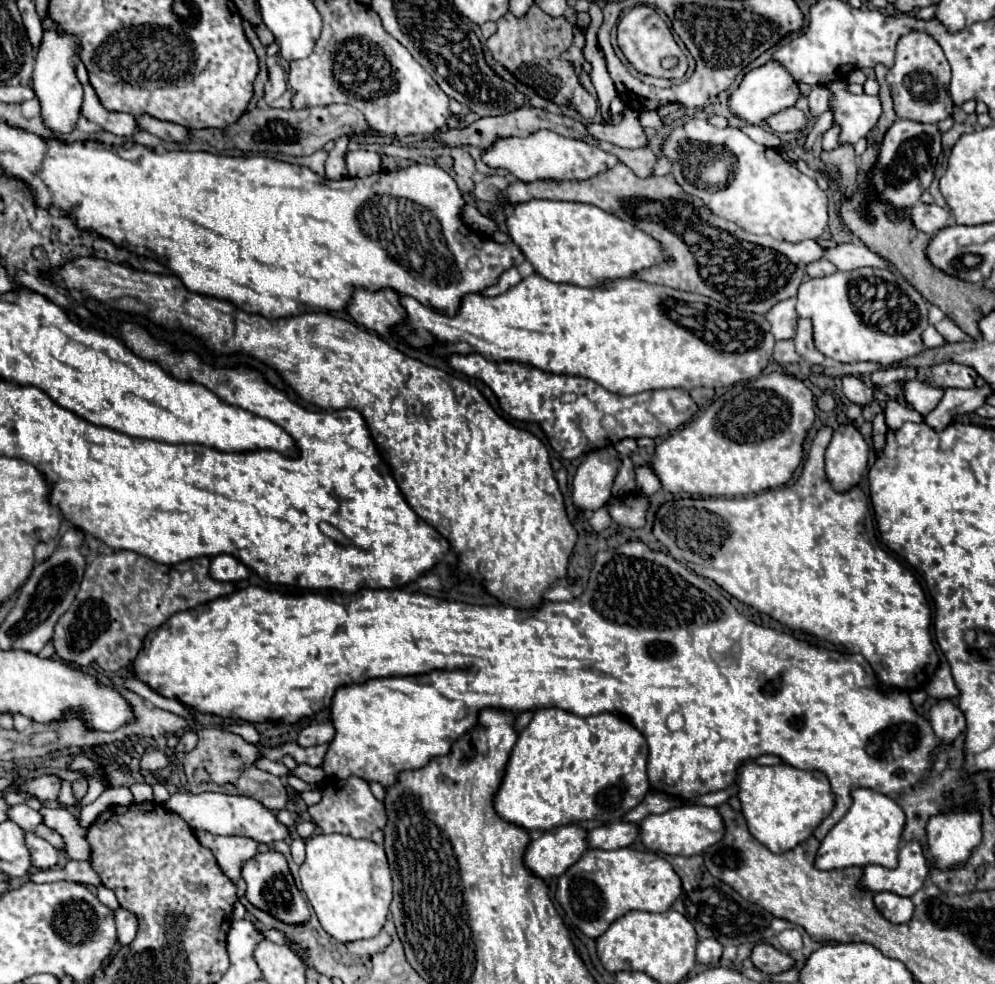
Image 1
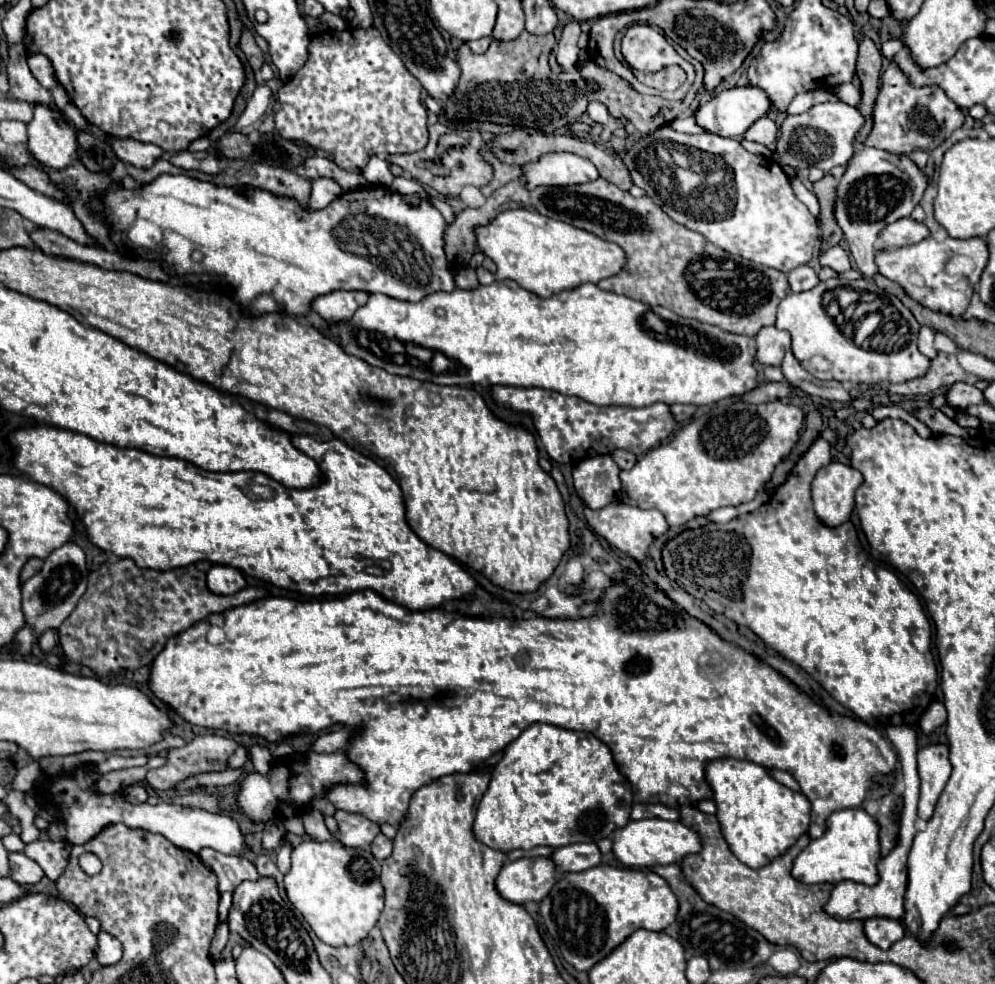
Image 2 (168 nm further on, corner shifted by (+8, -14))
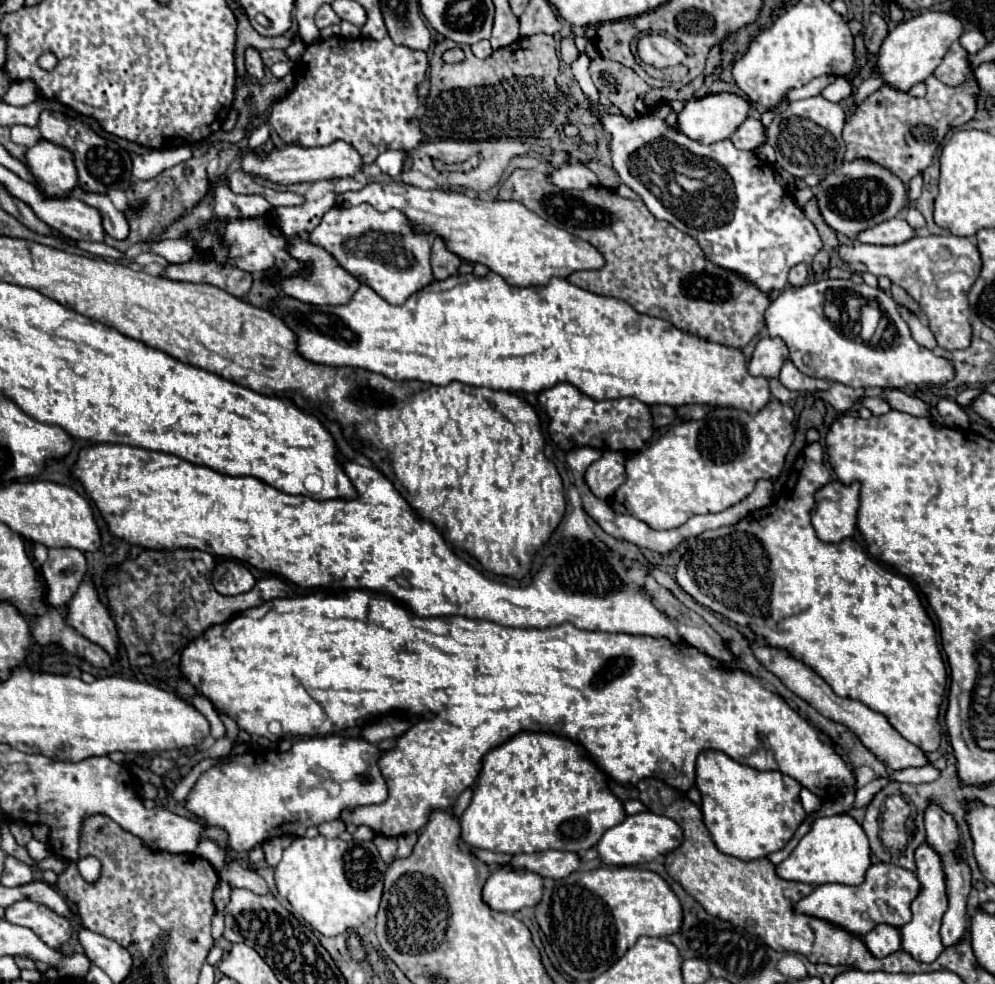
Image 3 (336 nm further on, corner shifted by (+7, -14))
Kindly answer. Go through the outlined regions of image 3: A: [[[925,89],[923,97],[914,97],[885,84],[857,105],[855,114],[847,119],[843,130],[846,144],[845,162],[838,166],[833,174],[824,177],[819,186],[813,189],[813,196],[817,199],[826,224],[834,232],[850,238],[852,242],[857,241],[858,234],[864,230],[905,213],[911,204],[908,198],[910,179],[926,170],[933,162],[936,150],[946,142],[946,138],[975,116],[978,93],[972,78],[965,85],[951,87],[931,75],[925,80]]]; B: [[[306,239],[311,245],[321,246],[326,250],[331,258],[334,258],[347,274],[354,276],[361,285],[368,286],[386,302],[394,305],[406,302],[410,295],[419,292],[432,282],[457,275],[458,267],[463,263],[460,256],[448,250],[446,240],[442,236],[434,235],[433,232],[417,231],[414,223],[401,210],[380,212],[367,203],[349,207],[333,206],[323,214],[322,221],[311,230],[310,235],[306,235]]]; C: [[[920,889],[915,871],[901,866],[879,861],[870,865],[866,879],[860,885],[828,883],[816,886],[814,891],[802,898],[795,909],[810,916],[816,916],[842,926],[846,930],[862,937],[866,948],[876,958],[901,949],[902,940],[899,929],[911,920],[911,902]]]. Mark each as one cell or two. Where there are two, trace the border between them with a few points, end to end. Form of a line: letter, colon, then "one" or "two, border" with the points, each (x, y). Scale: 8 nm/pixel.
A: two, border (845, 161), (855, 157), (863, 157), (875, 161), (895, 173), (907, 184)
B: two, border (435, 235), (432, 239), (430, 252), (431, 270), (435, 280)
C: two, border (898, 929), (888, 923), (878, 923), (862, 937)

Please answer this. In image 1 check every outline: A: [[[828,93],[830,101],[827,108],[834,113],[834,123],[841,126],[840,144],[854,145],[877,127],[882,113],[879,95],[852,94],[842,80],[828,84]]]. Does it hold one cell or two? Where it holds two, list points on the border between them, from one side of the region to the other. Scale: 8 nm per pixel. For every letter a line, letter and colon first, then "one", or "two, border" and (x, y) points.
A: one

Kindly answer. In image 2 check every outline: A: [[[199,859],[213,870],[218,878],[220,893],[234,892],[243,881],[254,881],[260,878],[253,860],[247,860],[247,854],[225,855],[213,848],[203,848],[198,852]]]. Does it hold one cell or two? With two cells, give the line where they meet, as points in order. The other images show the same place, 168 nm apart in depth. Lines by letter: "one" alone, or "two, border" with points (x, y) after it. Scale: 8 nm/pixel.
A: one

